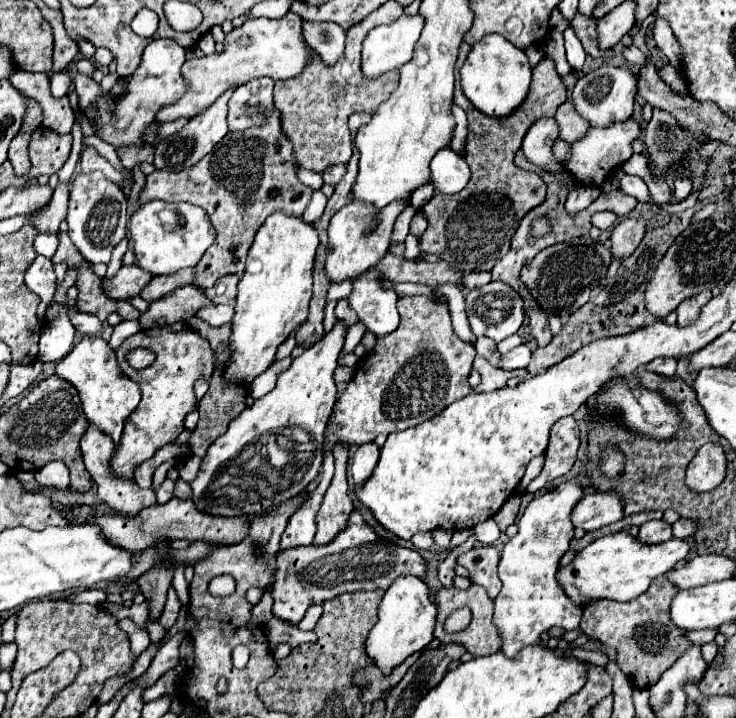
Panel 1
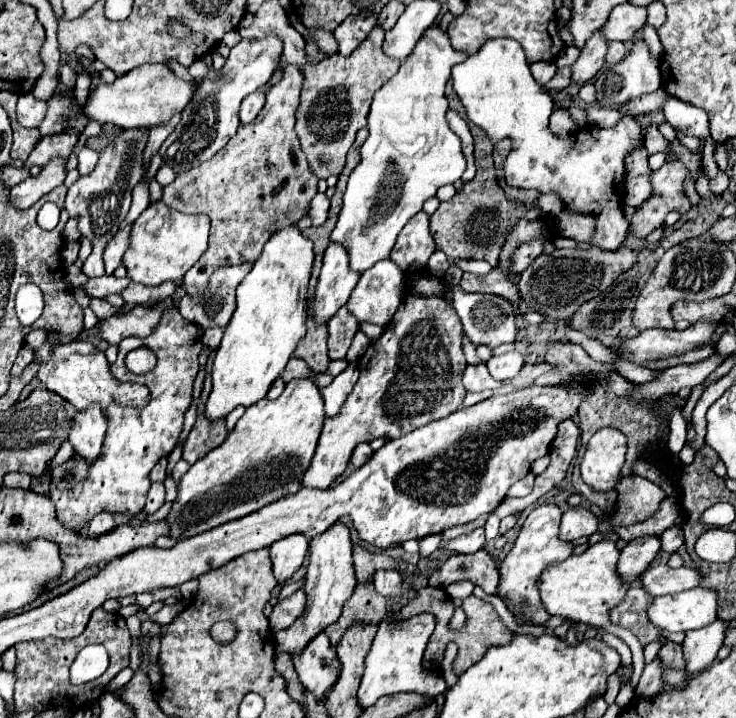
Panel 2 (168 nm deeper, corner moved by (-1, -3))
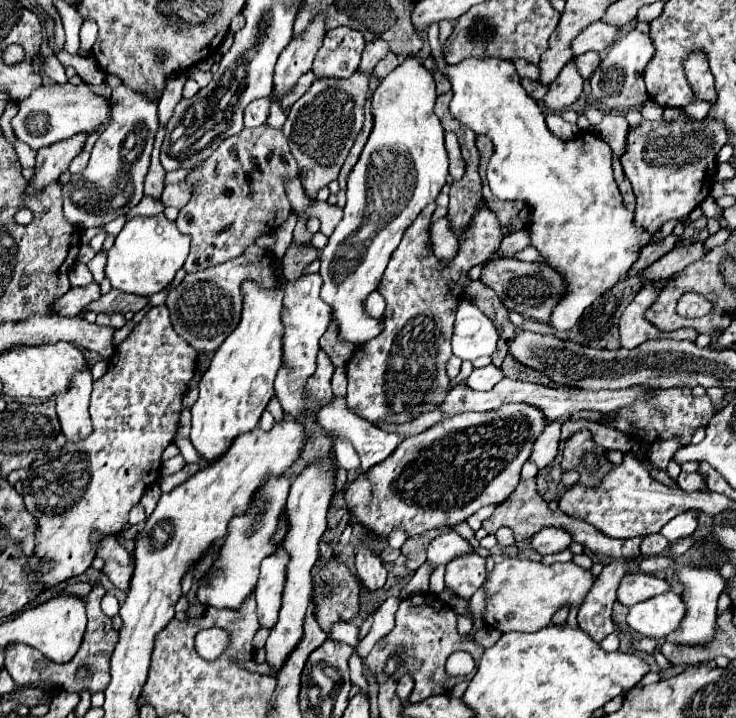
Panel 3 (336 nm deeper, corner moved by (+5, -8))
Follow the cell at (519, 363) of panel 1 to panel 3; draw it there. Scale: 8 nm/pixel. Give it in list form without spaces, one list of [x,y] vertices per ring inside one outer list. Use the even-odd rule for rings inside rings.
[[[488,365],[488,367],[482,367],[482,369],[474,369],[470,373],[470,377],[466,379],[466,385],[474,391],[490,391],[500,379],[504,379],[502,369]]]

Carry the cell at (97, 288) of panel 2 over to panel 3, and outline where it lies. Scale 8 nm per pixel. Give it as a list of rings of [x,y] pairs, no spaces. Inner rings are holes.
[[[88,283],[84,287],[72,287],[66,295],[58,297],[52,303],[52,311],[60,317],[74,317],[78,315],[88,303],[100,299],[98,283]]]

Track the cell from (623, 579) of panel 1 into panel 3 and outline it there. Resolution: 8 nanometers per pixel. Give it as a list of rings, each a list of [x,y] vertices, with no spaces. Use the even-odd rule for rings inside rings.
[[[502,559],[494,565],[490,577],[484,583],[486,589],[486,609],[482,621],[500,633],[508,631],[538,631],[550,625],[552,615],[562,607],[580,607],[582,599],[588,595],[594,577],[590,571],[578,567],[576,563],[536,563],[526,559]]]

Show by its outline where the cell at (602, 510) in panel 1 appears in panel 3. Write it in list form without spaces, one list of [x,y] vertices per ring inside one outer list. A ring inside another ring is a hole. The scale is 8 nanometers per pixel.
[[[548,527],[548,529],[538,531],[530,541],[532,549],[542,557],[550,555],[550,553],[558,553],[558,551],[566,549],[570,543],[572,543],[570,535],[566,535],[566,531],[560,531],[556,527]]]

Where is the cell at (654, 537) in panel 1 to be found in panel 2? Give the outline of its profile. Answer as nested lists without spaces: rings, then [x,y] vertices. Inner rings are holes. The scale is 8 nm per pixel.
[[[640,536],[640,538],[628,542],[628,546],[622,550],[620,562],[618,562],[620,576],[624,576],[624,578],[640,576],[652,564],[652,560],[658,556],[660,548],[662,548],[660,536]]]

